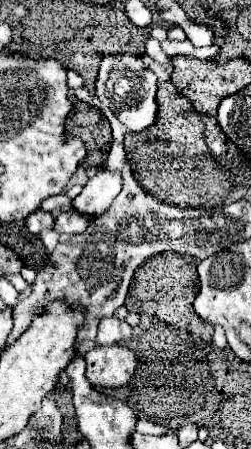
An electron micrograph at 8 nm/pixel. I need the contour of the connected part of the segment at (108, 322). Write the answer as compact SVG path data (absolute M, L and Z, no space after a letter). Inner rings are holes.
M103 318L99 322L99 332L97 332L97 344L99 346L109 346L109 344L119 344L131 338L131 326L125 320L117 318Z

